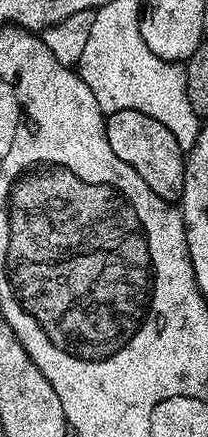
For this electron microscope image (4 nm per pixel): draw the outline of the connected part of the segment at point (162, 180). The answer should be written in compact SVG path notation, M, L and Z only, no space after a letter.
M116 110L106 116L106 137L112 154L120 162L128 162L158 197L167 202L181 201L186 156L168 126L156 122L156 118L148 118L148 114L140 114L140 110Z

